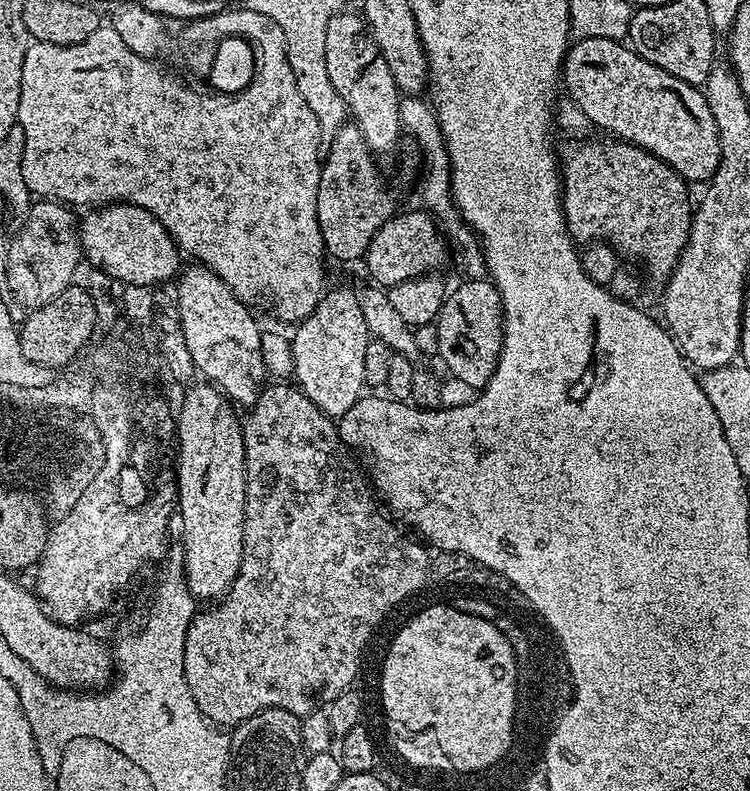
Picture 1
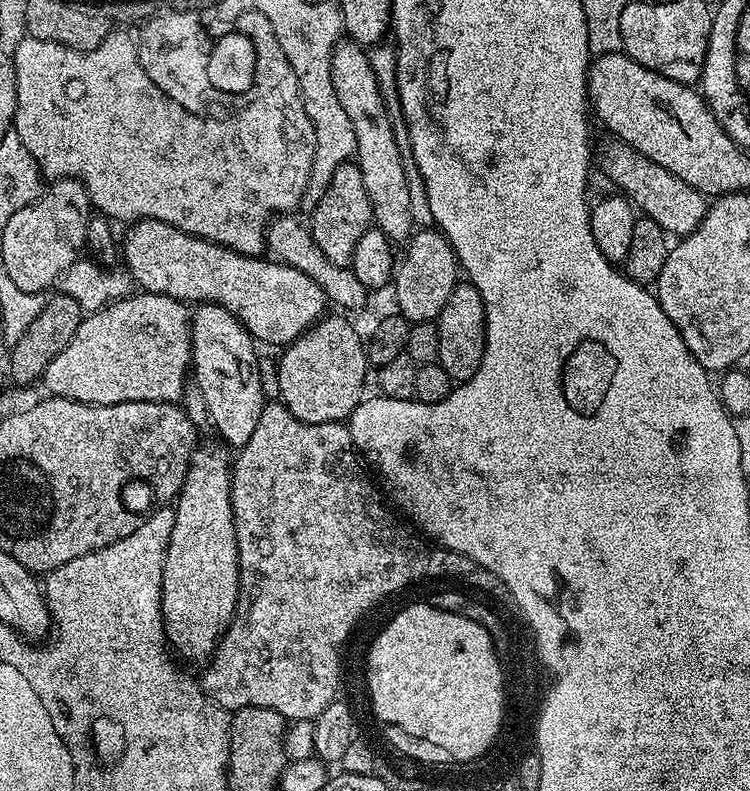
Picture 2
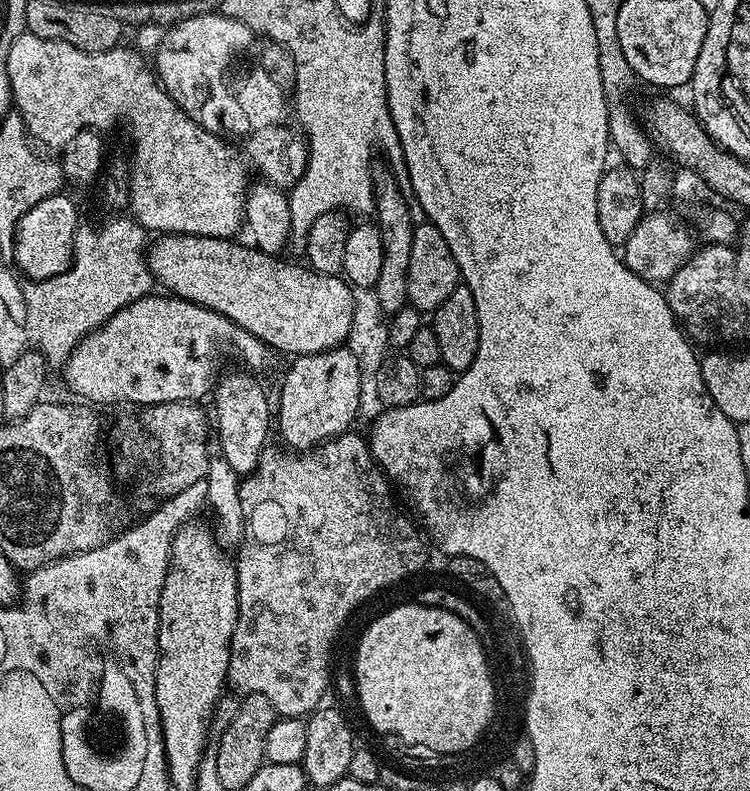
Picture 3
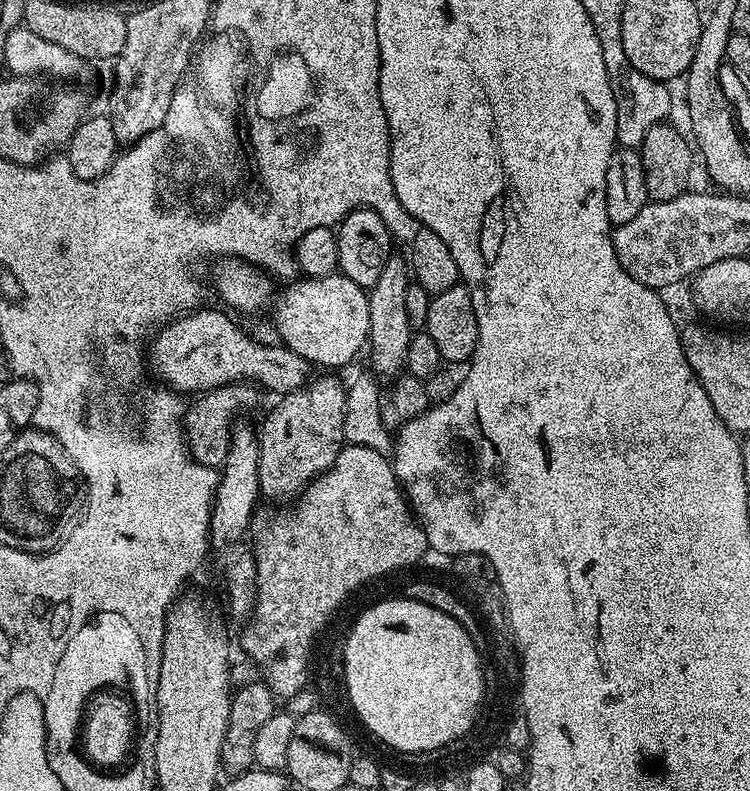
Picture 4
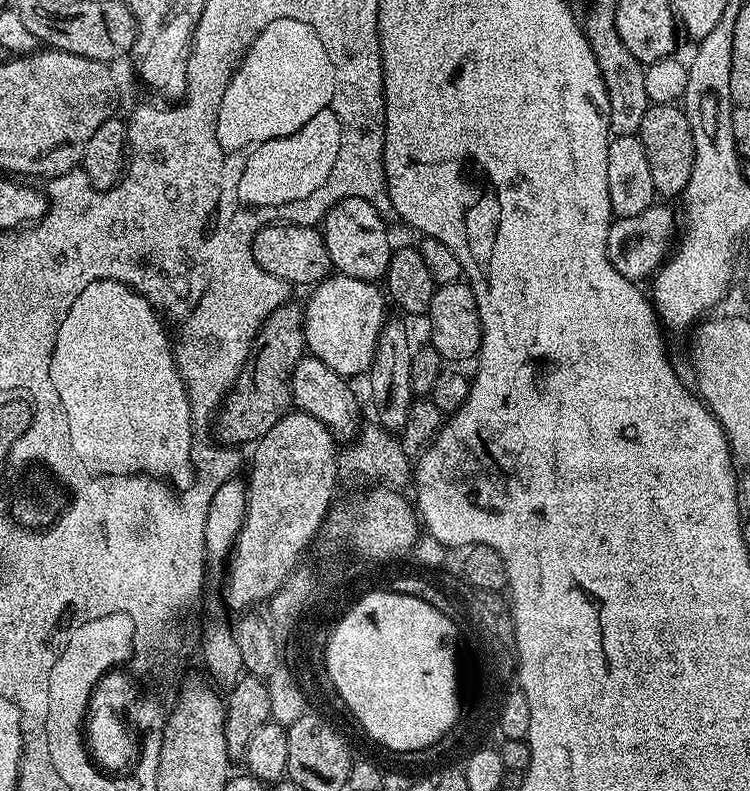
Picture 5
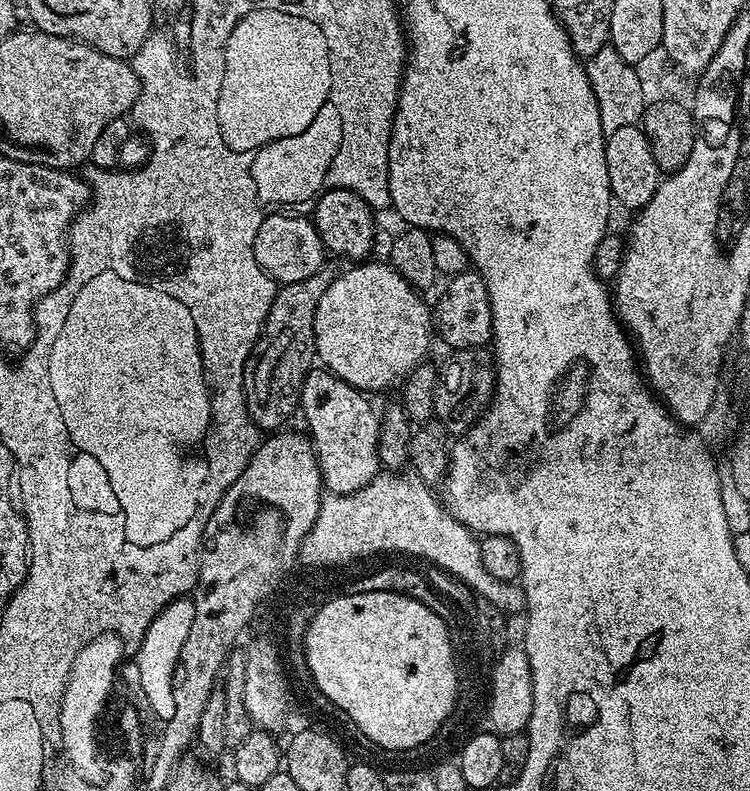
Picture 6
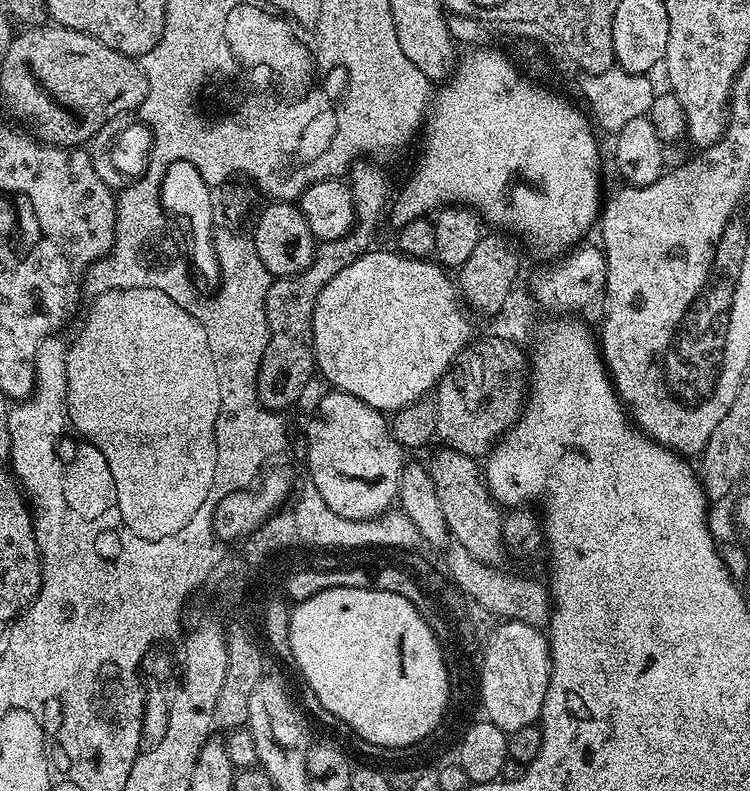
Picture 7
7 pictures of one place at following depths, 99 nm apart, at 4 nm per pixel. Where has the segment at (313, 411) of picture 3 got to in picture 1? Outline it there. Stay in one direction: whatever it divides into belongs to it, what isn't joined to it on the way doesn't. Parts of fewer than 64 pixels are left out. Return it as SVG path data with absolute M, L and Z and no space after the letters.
M329 287L314 306L312 313L295 325L296 333L290 336L293 352L293 368L295 387L318 406L327 416L338 418L358 402L365 391L364 375L366 374L366 346L370 339L366 318L362 318L362 306L359 295L348 288Z

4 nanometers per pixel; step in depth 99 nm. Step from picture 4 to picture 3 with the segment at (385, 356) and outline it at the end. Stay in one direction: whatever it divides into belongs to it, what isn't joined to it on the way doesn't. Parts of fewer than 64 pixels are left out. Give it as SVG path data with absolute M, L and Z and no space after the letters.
M377 167L372 174L372 190L374 193L374 223L380 231L380 245L382 246L382 270L378 270L378 282L375 294L378 306L384 314L391 314L402 310L408 304L406 290L406 274L410 270L410 249L414 243L416 224L412 220L412 212L408 209L409 197L400 193L397 177L393 176L387 167Z

